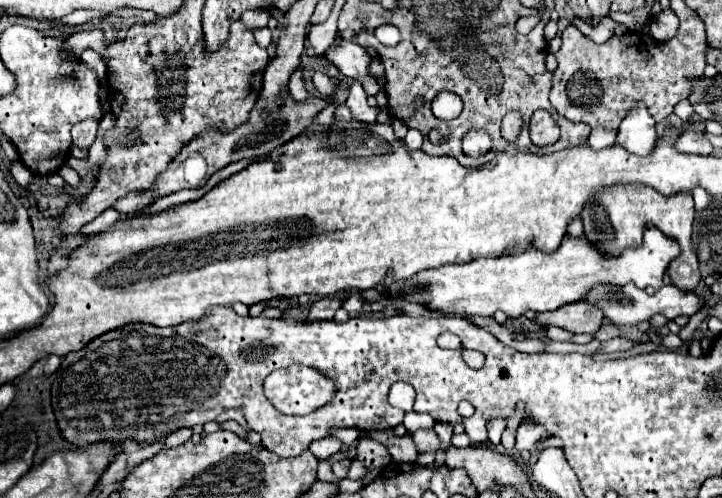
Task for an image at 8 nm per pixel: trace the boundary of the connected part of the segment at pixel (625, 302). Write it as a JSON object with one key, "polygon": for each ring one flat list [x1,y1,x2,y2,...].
{"polygon":[[628,282,626,286,594,286,584,302,600,308,604,312,604,318,618,326,618,328,624,328,624,326,636,326,638,322,644,322,644,320,650,320,654,314,664,314,668,320,674,320,676,316,680,314,686,314,686,316,692,316,696,314,702,306,704,306,704,298,698,296,696,292,686,292,686,290,676,290,676,286,662,286,660,290,656,290,654,294,648,294,646,290,638,288,636,284]]}

